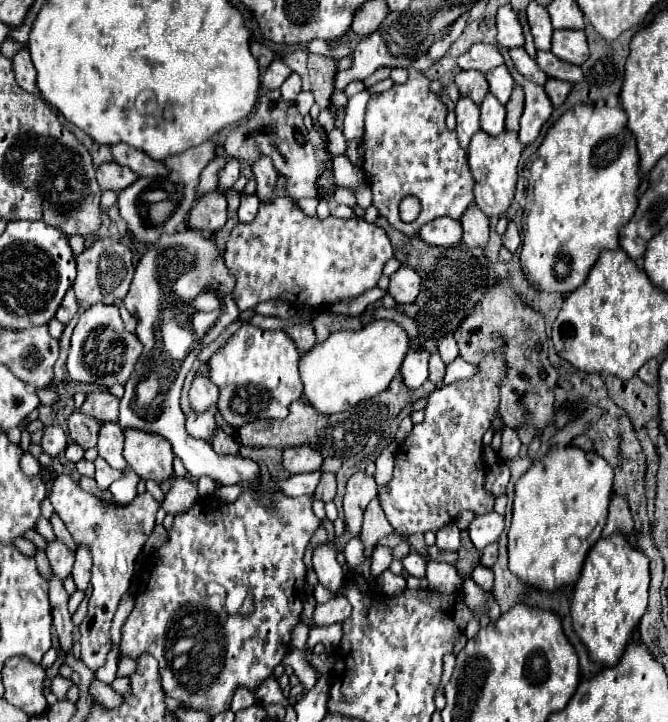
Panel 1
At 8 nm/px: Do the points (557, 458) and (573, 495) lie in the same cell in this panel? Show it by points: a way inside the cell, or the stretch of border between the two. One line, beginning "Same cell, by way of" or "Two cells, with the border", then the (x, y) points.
Same cell, by way of (564, 476)

